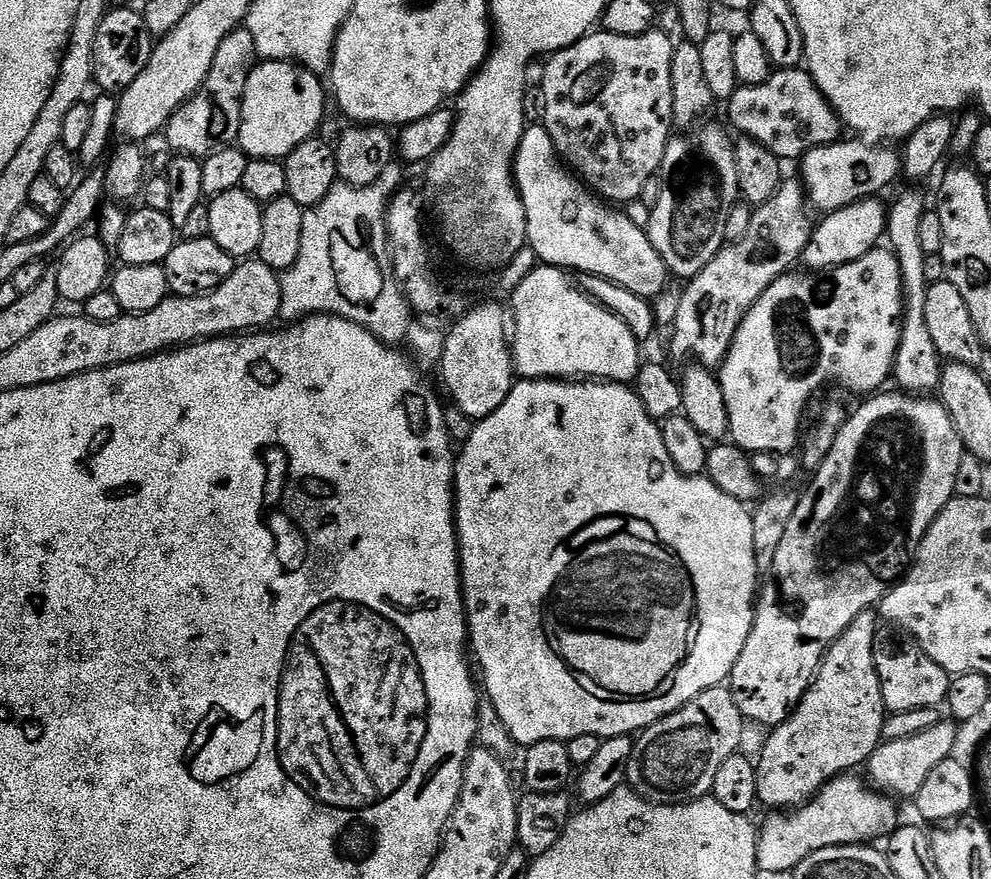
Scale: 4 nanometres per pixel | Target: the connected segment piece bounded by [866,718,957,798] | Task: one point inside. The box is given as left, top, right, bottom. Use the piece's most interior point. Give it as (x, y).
(898, 767)

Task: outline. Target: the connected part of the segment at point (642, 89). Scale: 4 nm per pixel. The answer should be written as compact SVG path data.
M596 30L583 36L577 44L571 44L569 48L564 48L561 52L553 52L547 57L546 63L548 65L544 68L544 117L542 117L544 128L550 134L556 151L560 153L561 161L579 179L583 180L597 196L613 205L627 206L630 201L639 200L646 182L650 181L652 176L657 175L662 166L666 146L674 132L674 121L672 119L674 114L674 86L670 82L670 62L672 61L673 47L674 40L671 40L666 33L659 32L659 30L638 34L637 36L619 36L603 30Z

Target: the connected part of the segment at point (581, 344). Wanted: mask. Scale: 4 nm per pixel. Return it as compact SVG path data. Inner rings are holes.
M538 266L517 288L511 289L510 316L514 321L514 331L510 336L510 347L515 375L521 380L603 380L631 385L642 363L641 341L636 339L622 318L597 304L592 297L585 296L571 278L563 271Z

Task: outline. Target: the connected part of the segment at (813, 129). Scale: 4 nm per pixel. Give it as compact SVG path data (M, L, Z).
M803 67L781 68L773 71L771 78L758 86L737 87L736 93L732 95L731 100L727 101L726 108L728 108L729 118L732 119L731 127L733 129L736 127L740 136L749 136L751 140L757 140L781 162L799 161L810 149L835 144L842 136L840 117L832 109L822 90L818 90L814 78Z

